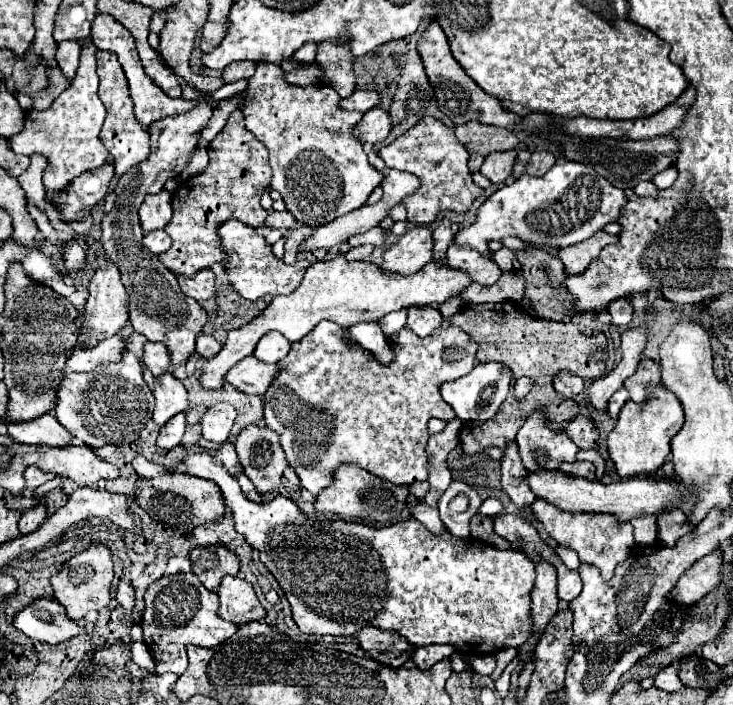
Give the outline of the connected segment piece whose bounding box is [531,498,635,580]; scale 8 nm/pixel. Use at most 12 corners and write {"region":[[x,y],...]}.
{"region":[[537,498],[531,512],[561,546],[611,580],[633,542],[615,516],[571,516]]}

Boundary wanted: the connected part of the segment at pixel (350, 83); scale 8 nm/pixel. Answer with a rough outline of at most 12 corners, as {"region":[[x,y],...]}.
{"region":[[321,42],[323,82],[347,98],[357,90],[345,44]]}

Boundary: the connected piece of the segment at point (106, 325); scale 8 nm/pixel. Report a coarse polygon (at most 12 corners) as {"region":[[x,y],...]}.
{"region":[[101,262],[89,282],[83,344],[95,346],[129,320],[119,268]]}

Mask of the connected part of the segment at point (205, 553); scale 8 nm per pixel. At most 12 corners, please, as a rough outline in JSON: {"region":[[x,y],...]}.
{"region":[[223,544],[195,548],[191,566],[203,586],[217,590],[237,576],[237,556]]}

